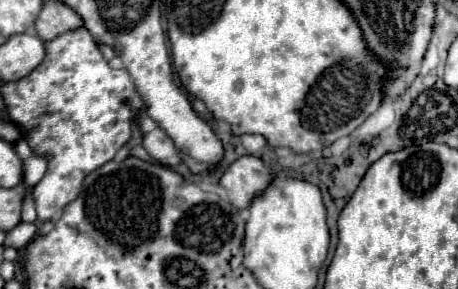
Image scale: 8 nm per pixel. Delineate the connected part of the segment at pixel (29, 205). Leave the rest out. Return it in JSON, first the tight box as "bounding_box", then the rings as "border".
{"bounding_box":[21,187,37,221],"border":[[[33,187],[27,189],[25,199],[27,199],[27,201],[23,201],[21,221],[35,221],[35,219],[37,219],[37,213],[35,213],[35,201],[33,201]]]}

